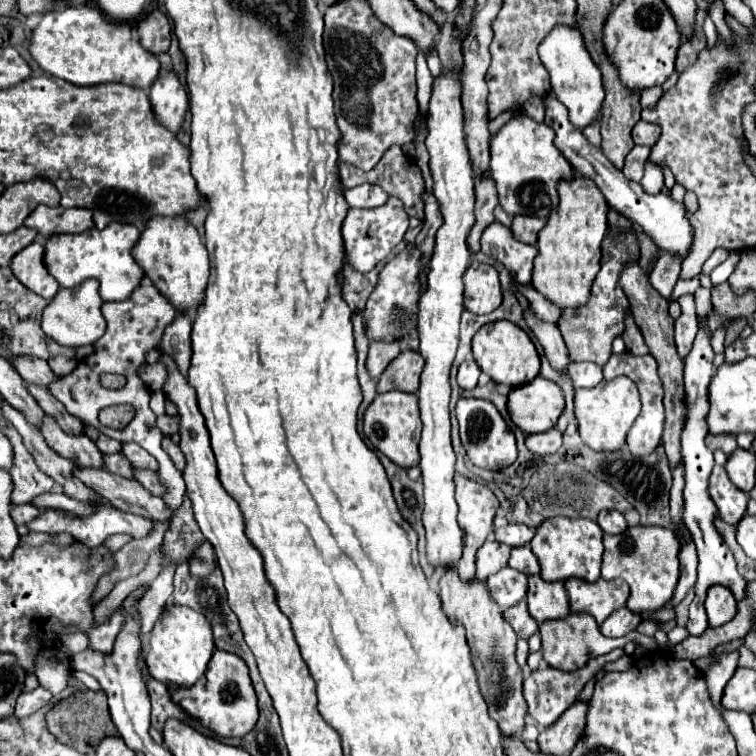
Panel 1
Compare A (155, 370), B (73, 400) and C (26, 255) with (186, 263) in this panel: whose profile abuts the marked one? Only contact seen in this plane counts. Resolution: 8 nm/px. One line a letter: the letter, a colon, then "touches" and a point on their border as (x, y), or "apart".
A: apart
B: touches (164, 296)
C: apart

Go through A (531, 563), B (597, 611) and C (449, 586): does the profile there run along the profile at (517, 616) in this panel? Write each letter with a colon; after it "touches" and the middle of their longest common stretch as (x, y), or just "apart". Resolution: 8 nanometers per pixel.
A: apart
B: apart
C: touches (509, 624)

